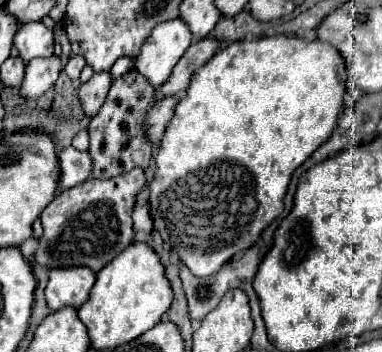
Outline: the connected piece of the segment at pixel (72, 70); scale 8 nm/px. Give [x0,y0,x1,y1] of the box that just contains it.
[65,56,85,80]

